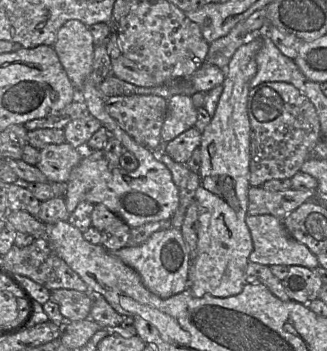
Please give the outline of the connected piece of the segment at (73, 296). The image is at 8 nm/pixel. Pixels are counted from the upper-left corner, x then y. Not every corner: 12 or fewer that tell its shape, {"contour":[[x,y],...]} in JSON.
{"contour":[[56,289],[50,299],[66,322],[89,317],[92,301],[84,292]]}

